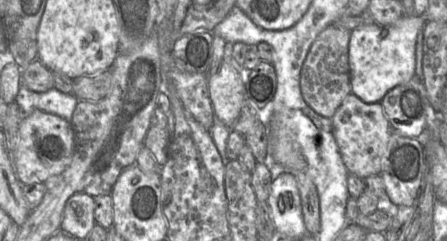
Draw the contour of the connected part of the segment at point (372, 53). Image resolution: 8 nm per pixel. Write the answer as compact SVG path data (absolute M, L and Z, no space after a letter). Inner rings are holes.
M402 16L388 26L374 23L352 30L349 42L351 93L365 103L381 103L389 90L413 79L417 36L427 21L420 16Z

